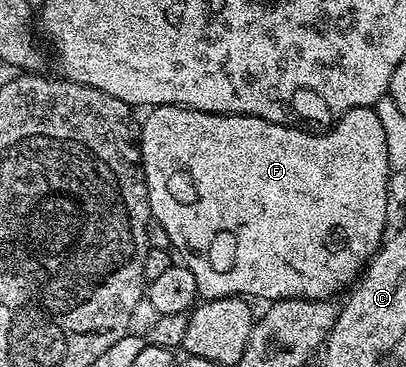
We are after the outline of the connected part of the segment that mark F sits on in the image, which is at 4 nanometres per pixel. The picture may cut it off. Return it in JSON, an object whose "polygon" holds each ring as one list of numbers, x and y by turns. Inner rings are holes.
{"polygon":[[162,104,151,109,152,112,144,120,144,125,138,128,138,147,140,149,140,164,142,165,142,179,144,182,144,191,148,202,148,211,151,219,162,226,166,230,171,247,180,251,179,259,185,268,190,270,190,274,194,274,194,282,196,283,196,291,204,300,217,300,223,296,239,296,241,298,253,298,257,296,263,302,271,302,273,300,327,300,335,297,339,288,347,289,363,273,369,260,375,256,376,251,380,249,382,241,385,239,386,231,384,227,388,224,388,208,390,201,388,196,388,177,390,169,388,167,388,159,386,158,386,134,382,131,382,122,378,122,378,114,375,107,355,108,350,110,345,116,339,117,335,121,336,124,329,132,303,132,297,126,289,126,286,124,272,124,268,120,263,120,257,116,226,116,222,112,199,112,193,108,179,108,173,104],[300,188,328,188,328,192,324,192,324,208,312,208,312,204,316,204,316,200,312,200,312,196,300,196]]}

